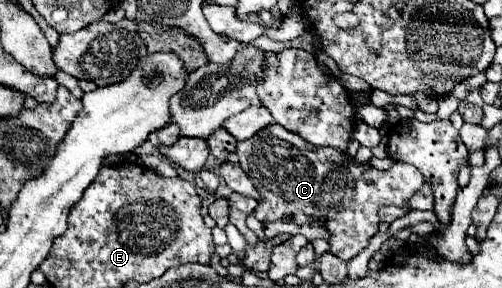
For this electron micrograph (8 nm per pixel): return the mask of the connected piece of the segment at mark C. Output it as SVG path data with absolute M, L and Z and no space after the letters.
M271 123L255 133L255 137L237 143L237 155L239 165L261 193L261 201L253 211L253 217L261 223L285 221L297 211L303 211L309 219L333 219L351 203L355 179L371 169L369 163L359 163L339 149L315 147L277 123Z

